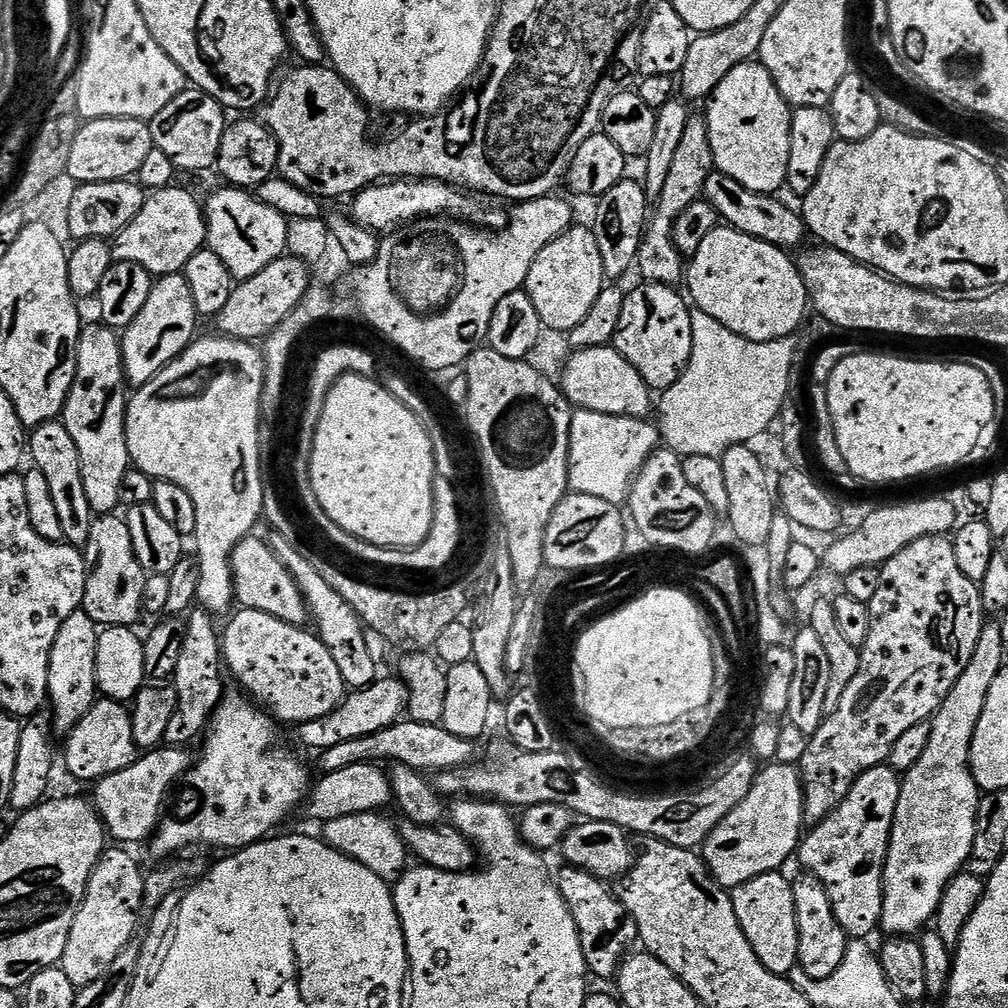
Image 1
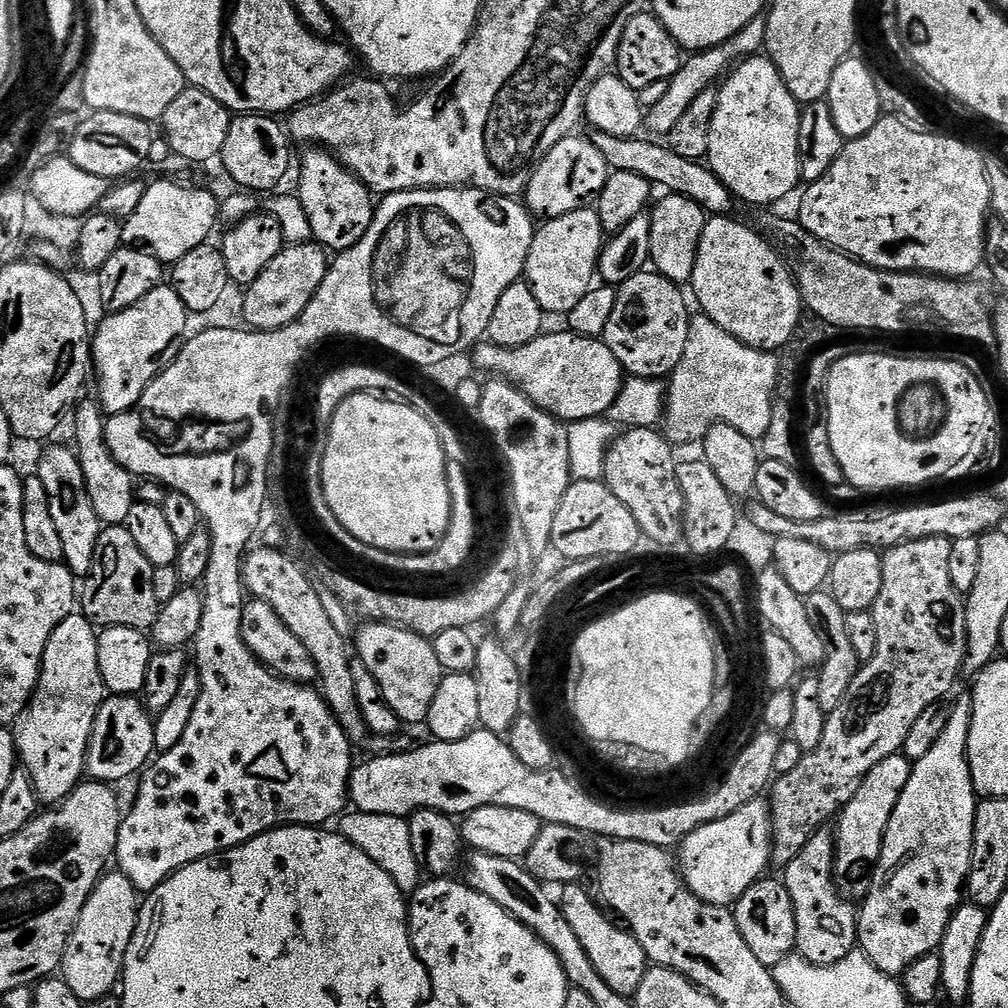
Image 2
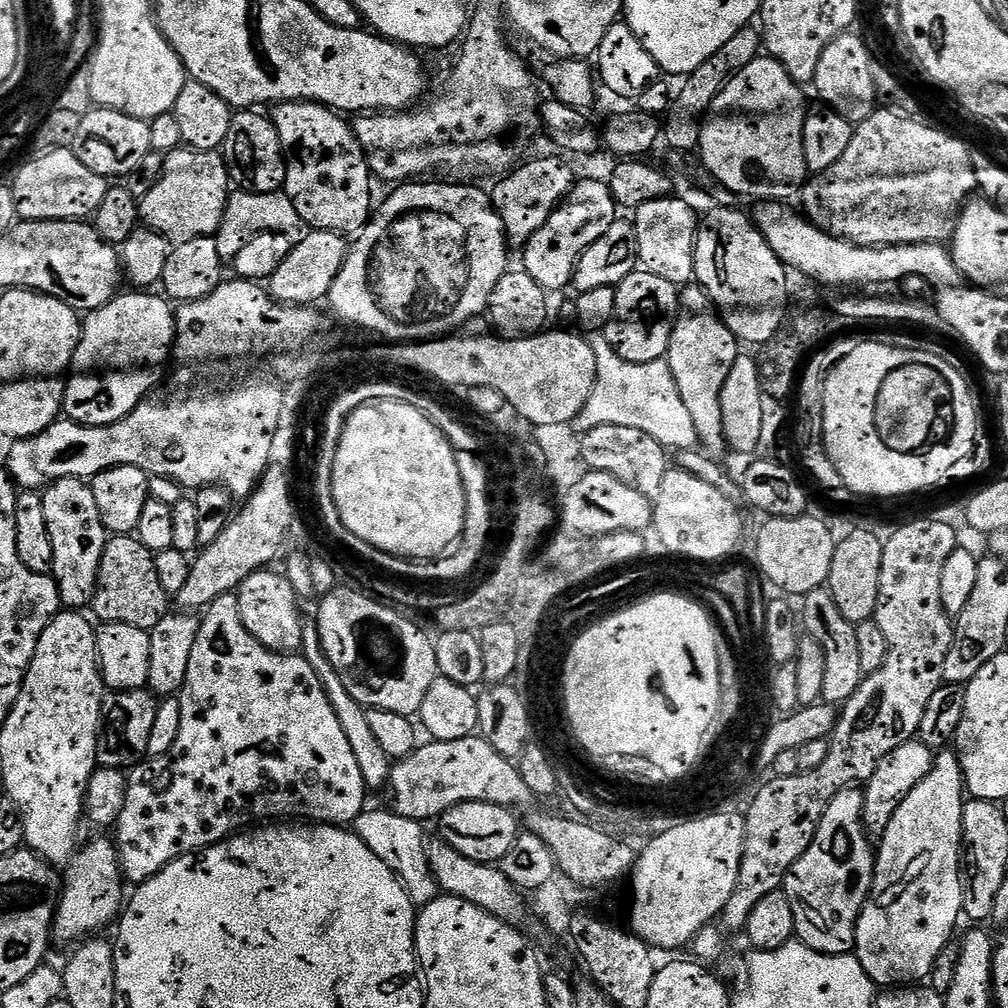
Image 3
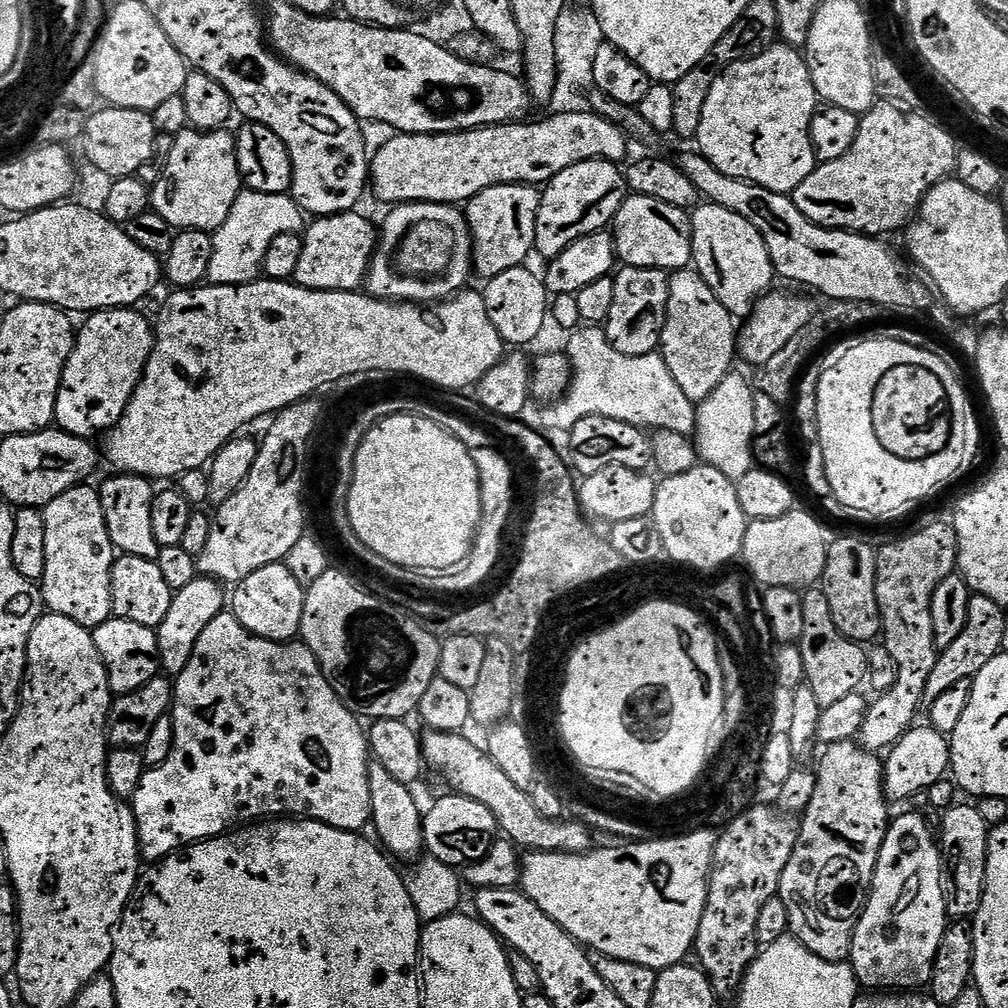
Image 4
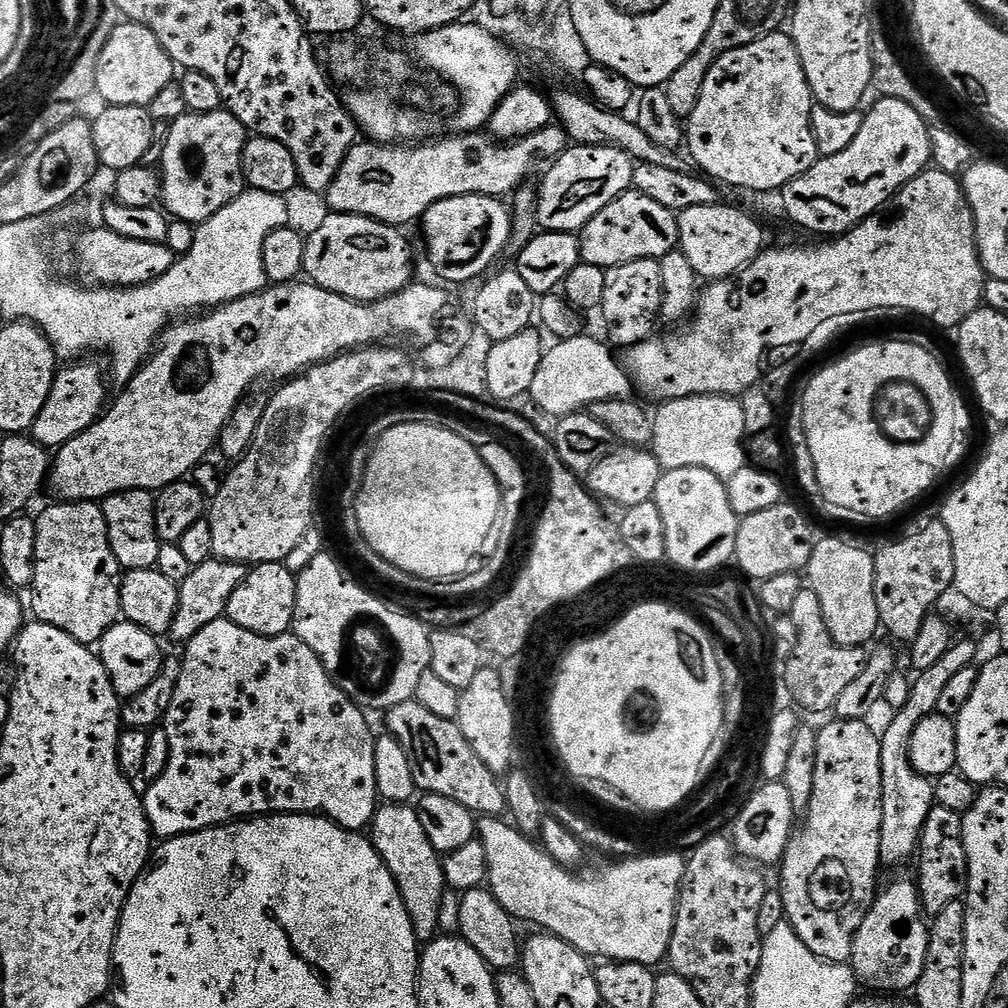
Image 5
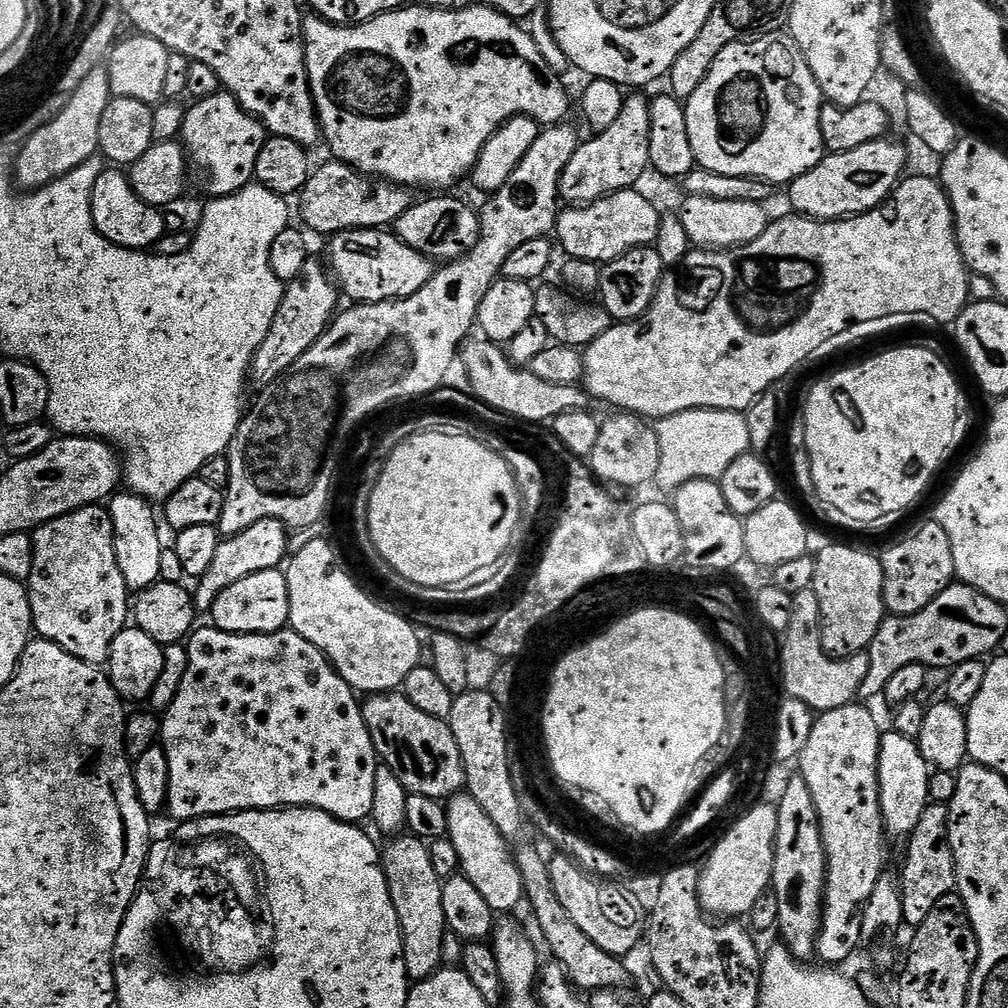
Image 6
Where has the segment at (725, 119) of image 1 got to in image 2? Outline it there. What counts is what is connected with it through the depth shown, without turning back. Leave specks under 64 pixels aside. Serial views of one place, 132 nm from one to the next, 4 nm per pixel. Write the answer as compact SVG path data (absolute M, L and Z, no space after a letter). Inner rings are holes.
M767 55L749 56L731 69L728 81L719 85L716 94L716 109L710 122L710 140L708 142L707 167L718 179L732 191L737 201L745 200L756 206L776 206L796 187L801 187L800 159L798 158L798 122L802 105L786 90L782 74L769 60Z

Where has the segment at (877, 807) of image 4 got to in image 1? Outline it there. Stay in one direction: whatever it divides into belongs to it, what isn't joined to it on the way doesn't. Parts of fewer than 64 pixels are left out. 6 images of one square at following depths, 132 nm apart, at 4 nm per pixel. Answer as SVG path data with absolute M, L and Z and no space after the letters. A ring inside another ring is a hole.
M800 874L792 880L794 894L794 910L796 911L796 925L798 926L798 968L810 978L821 980L830 978L838 966L846 958L846 950L850 937L842 930L838 918L832 909L830 898L818 882L818 878L811 874Z

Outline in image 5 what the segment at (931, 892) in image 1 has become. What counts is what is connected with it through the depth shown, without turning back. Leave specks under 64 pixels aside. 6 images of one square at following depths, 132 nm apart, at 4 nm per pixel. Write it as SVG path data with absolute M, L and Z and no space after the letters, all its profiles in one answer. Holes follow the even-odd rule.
M900 880L881 891L866 914L854 938L850 967L857 981L876 994L904 994L915 989L926 966L929 921L920 903L920 889L915 883Z

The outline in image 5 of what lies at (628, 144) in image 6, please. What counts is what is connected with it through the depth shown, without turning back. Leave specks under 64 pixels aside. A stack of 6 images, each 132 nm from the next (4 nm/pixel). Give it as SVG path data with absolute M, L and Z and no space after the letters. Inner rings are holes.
M577 144L565 148L564 153L551 161L550 167L543 173L544 181L538 187L536 197L537 225L545 232L579 233L586 222L598 214L598 210L610 206L610 202L632 188L633 167L632 157L617 148L601 144Z

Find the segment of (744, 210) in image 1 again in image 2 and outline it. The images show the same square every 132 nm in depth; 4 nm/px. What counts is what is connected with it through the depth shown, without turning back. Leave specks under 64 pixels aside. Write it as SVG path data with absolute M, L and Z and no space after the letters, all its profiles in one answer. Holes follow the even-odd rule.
M593 131L590 139L605 156L611 171L638 174L657 189L664 188L660 190L665 193L690 198L699 208L703 208L705 213L712 216L726 216L733 211L731 209L732 204L734 205L732 191L714 175L711 168L703 163L682 158L674 154L674 150L670 150L655 139L644 140L645 138L640 136L614 138L614 134L598 131ZM655 142L660 144L655 144Z

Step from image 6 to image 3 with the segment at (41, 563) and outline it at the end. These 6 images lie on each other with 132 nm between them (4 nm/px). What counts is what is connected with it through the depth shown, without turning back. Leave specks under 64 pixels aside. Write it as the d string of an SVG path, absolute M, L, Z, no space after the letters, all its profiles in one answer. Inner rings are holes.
M62 478L49 484L42 495L50 542L54 542L54 566L50 575L56 581L61 601L69 609L87 609L96 593L102 554L110 539L110 533L102 522L102 514L98 514L98 498L94 498L91 483L74 478Z

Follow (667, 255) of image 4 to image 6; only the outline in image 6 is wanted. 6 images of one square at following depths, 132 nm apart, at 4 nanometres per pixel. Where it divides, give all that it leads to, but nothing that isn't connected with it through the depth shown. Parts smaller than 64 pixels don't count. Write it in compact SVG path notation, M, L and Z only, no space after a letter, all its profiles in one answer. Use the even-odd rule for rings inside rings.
M640 190L612 192L593 204L565 207L557 215L554 229L554 236L560 239L564 247L563 255L603 266L630 250L655 245L661 209L656 209L642 193L636 191Z

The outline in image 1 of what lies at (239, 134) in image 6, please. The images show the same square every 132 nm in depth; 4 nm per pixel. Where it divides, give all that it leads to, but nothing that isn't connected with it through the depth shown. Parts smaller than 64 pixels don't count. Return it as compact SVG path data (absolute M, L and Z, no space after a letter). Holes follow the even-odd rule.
M176 187L155 189L145 199L142 210L138 210L134 222L130 222L130 226L126 226L114 237L112 244L113 261L134 262L138 266L142 266L154 278L183 273L186 262L190 262L190 258L194 258L194 254L198 254L198 250L205 247L208 239L208 222L201 201L199 204L186 189Z

